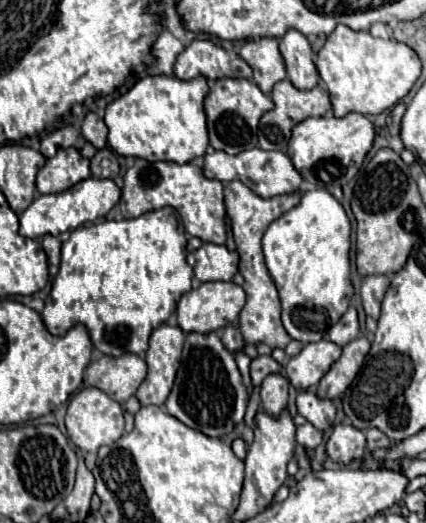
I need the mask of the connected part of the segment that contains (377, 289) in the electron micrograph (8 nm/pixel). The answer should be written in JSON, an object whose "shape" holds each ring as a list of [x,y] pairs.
{"shape":[[[365,276],[363,278],[361,300],[363,300],[365,314],[371,316],[373,320],[379,318],[381,302],[383,302],[383,296],[385,296],[387,288],[389,288],[389,278],[387,276]]]}

